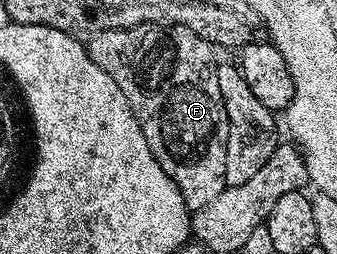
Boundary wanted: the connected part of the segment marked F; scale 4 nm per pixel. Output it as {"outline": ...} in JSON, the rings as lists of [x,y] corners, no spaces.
{"outline":[[[151,24],[139,28],[107,30],[106,32],[100,32],[97,36],[88,37],[87,51],[89,57],[95,62],[95,66],[102,68],[117,83],[119,90],[123,90],[123,94],[133,111],[133,117],[139,122],[139,126],[147,138],[147,146],[151,146],[151,154],[159,162],[159,166],[163,166],[167,178],[171,178],[171,182],[175,182],[175,186],[179,190],[179,194],[183,198],[185,205],[191,210],[196,210],[207,206],[207,202],[215,202],[215,198],[219,198],[219,194],[226,188],[225,175],[227,174],[227,134],[229,133],[229,119],[225,113],[225,99],[221,96],[223,81],[217,77],[217,68],[213,65],[213,52],[209,49],[208,42],[203,37],[196,36],[192,32],[193,30],[189,26],[162,26],[159,24]]]}

